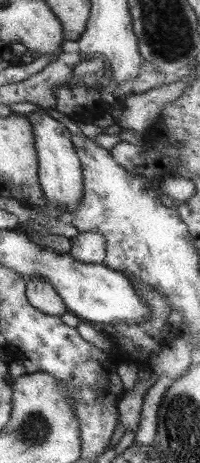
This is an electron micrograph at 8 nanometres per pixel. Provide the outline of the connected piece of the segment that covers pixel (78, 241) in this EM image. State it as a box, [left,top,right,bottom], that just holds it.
[69,232,106,264]

